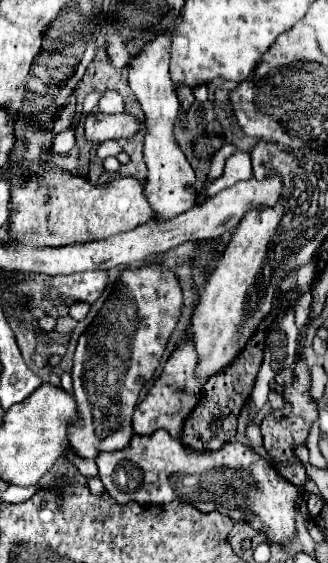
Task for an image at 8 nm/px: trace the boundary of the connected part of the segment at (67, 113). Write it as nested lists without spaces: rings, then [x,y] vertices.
[[[74,94],[70,96],[70,100],[68,100],[68,104],[66,104],[66,108],[58,114],[58,118],[56,118],[56,124],[54,124],[54,134],[58,134],[58,132],[62,132],[62,130],[66,130],[66,128],[70,128],[72,126],[72,118],[74,118]]]

